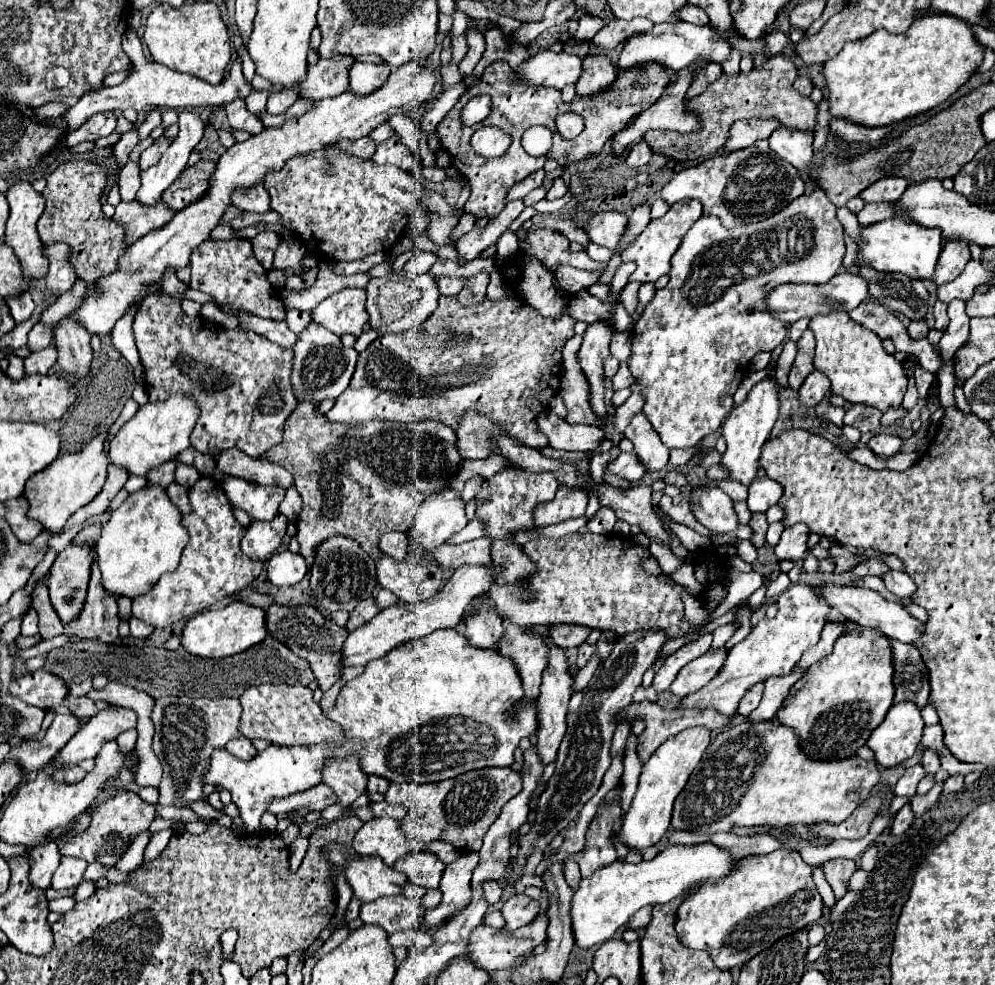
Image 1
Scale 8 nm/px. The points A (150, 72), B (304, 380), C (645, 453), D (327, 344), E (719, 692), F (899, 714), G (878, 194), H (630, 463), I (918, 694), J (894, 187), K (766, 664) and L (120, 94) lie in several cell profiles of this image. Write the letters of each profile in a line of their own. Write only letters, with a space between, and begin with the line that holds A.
A L
B D
C
E K
F
G J
H
I

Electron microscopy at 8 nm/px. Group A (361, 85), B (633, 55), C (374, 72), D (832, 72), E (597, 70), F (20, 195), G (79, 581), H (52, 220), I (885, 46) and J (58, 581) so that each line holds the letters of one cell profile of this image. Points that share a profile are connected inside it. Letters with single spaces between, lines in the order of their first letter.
A C
B
D I
E
F
G J
H

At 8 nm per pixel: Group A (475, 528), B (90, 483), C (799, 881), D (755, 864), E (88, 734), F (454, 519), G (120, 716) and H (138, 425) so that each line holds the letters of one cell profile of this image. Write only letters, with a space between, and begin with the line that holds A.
A
B
C D
E G
F
H

